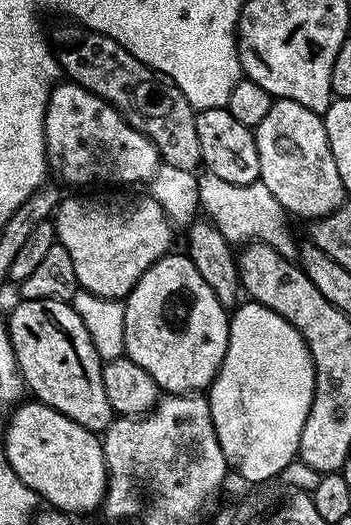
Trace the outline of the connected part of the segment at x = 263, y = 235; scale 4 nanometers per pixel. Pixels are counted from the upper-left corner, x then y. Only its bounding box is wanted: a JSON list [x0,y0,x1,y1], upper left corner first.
[196,172,299,261]

